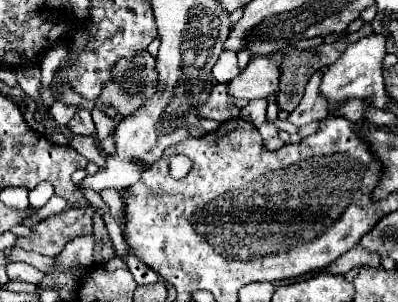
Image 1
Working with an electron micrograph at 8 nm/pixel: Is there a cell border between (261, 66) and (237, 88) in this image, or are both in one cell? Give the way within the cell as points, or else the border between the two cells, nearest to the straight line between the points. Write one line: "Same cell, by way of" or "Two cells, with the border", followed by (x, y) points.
Same cell, by way of (248, 77)

